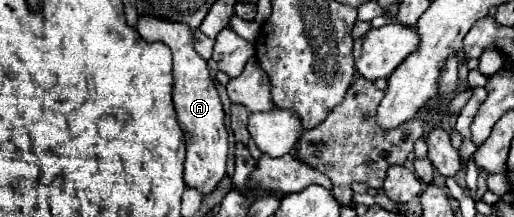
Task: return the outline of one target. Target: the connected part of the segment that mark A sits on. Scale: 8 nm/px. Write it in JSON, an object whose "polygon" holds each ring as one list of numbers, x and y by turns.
{"polygon":[[140,16,136,30,148,42,164,42,172,50,174,58,174,88,172,100,186,140,186,162,184,162,184,182,198,188,202,194,210,194,216,184,226,174,226,154,228,154,228,132,224,126,224,108,216,90,216,80,210,74,208,62,194,50,194,32,188,24,178,24,170,20,160,20,154,16]]}

